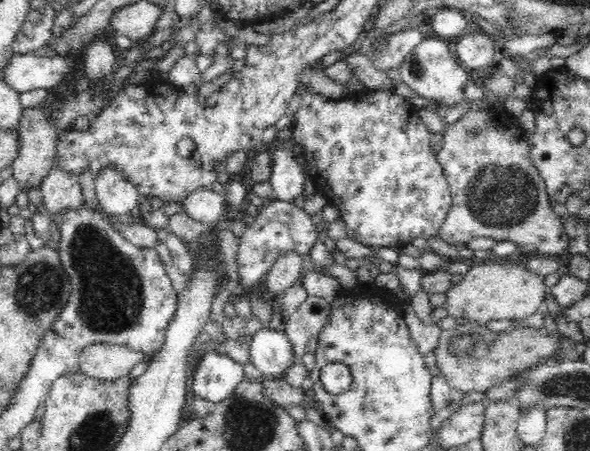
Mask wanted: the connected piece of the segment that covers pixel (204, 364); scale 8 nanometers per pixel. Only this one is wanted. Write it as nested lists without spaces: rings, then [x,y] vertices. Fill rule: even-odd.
[[[208,349],[202,353],[196,365],[192,388],[196,397],[217,403],[231,398],[244,378],[243,364],[214,349]]]

